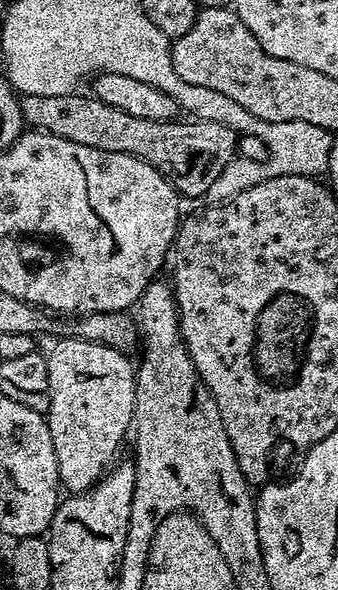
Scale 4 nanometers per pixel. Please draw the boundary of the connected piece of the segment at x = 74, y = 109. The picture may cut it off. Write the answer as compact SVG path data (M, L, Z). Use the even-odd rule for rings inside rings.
M93 95L78 96L22 96L22 119L31 129L47 132L53 136L64 138L68 142L80 142L80 146L92 146L92 150L104 150L105 152L119 152L120 154L132 154L144 162L148 162L179 194L179 197L198 196L205 197L208 186L216 182L224 166L232 162L238 156L239 133L234 132L228 126L220 122L208 122L207 120L187 119L187 124L182 118L165 120L164 122L152 122L152 118L136 118L133 114L124 114L124 110L116 110L116 106L108 106L104 102L95 100Z

